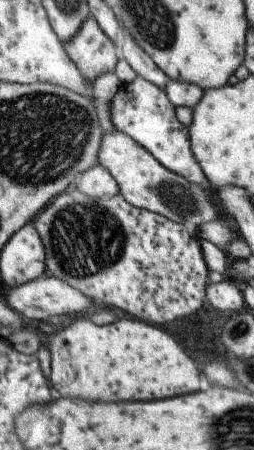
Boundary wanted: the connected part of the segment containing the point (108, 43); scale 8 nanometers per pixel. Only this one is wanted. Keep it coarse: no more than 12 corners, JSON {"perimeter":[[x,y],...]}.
{"perimeter":[[87,17],[61,45],[90,83],[113,72],[118,45]]}

